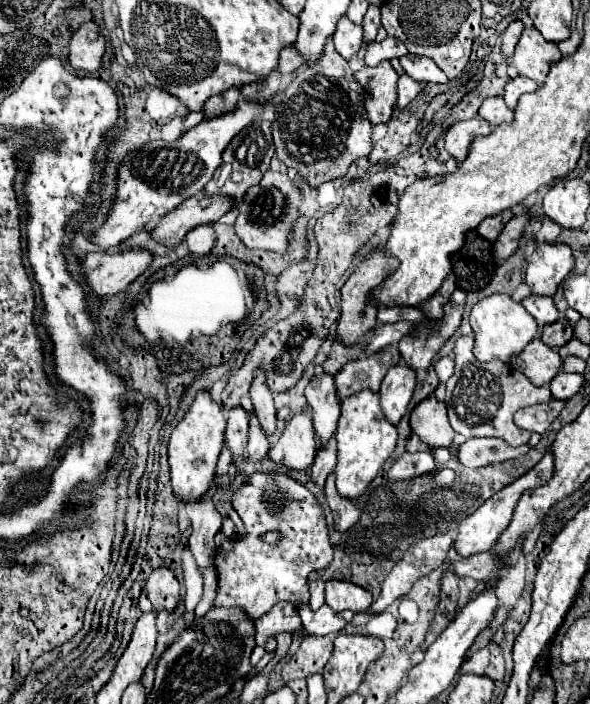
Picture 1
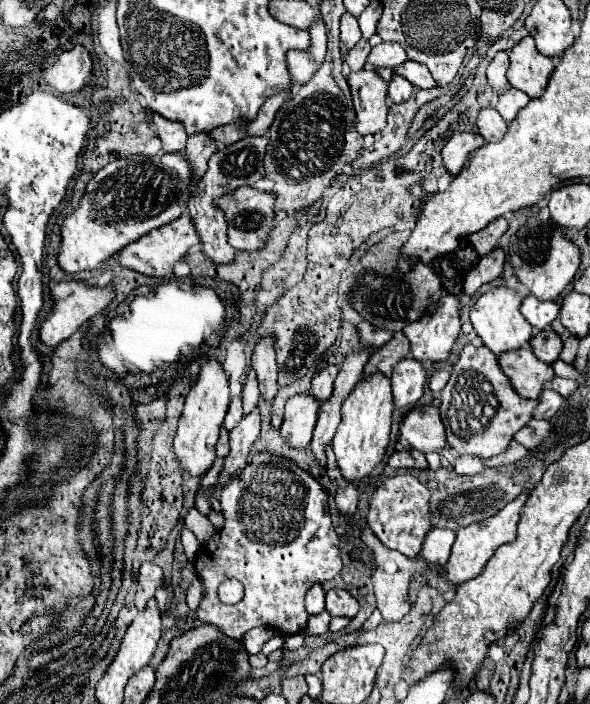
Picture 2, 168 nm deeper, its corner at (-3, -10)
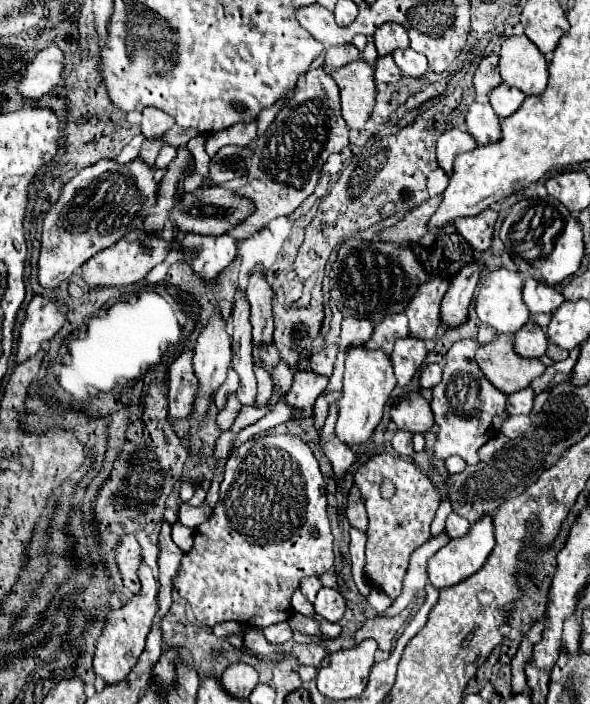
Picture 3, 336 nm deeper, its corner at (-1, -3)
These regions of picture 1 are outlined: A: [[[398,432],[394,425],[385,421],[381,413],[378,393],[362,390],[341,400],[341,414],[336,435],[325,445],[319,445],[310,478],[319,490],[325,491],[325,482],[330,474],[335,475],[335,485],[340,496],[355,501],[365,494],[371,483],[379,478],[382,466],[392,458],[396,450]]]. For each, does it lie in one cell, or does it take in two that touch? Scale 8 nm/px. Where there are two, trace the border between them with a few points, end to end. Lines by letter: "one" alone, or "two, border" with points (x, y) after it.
A: two, border (335, 437), (336, 463), (333, 467), (333, 473)

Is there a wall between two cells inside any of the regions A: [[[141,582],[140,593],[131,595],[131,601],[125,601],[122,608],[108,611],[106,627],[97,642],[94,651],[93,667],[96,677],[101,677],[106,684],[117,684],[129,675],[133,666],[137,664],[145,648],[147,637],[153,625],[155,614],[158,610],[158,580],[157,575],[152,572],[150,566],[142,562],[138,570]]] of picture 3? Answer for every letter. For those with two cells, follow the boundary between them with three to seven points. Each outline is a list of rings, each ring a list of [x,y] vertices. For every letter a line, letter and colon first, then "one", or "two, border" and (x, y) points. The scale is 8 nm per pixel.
A: one

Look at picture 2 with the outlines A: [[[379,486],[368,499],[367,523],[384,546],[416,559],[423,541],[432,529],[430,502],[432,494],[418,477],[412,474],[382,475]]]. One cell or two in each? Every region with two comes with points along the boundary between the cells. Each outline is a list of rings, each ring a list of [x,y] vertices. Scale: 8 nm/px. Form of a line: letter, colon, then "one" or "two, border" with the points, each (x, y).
A: one

